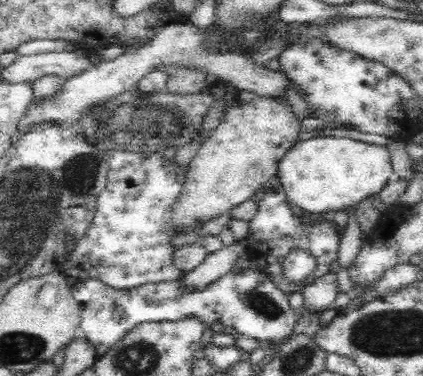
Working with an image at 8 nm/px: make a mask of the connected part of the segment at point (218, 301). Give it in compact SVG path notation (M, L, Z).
M254 266L237 269L217 278L203 290L190 290L183 279L169 282L149 282L133 289L116 290L99 278L79 279L71 288L79 303L78 330L98 356L118 341L136 324L144 322L181 322L196 318L201 324L229 326L239 334L278 346L293 332L300 313L290 307L287 295L277 289L272 280Z

